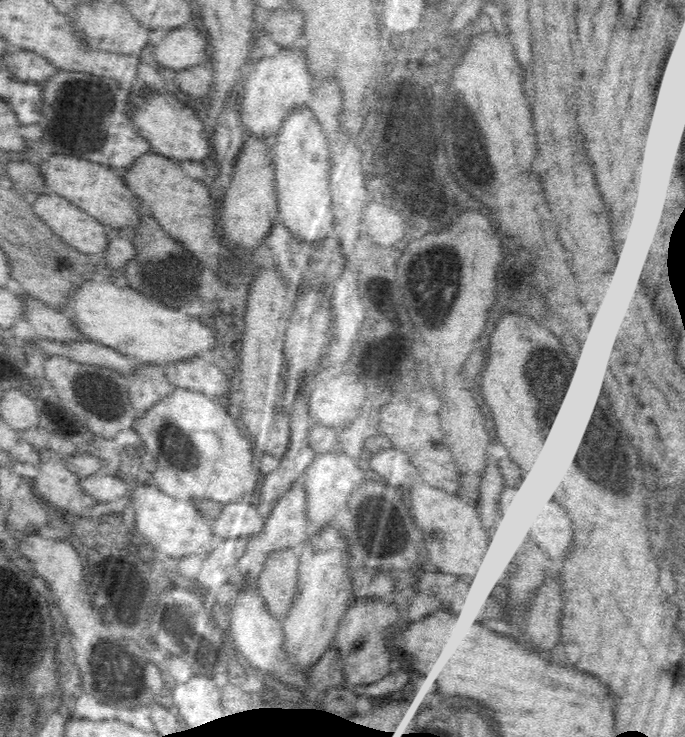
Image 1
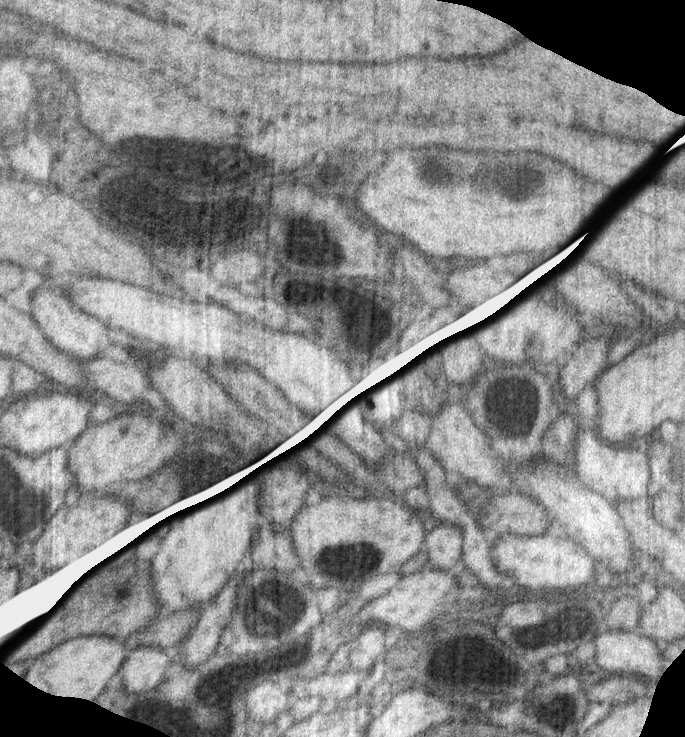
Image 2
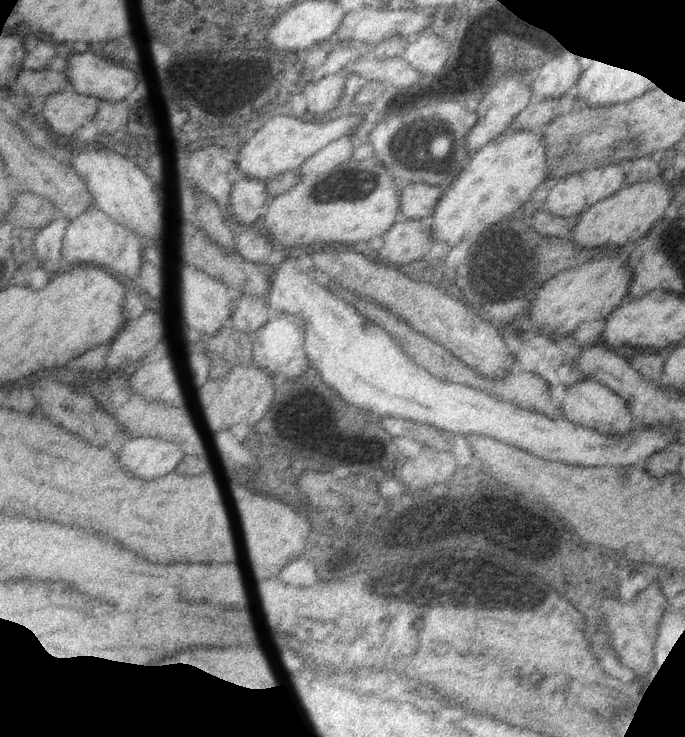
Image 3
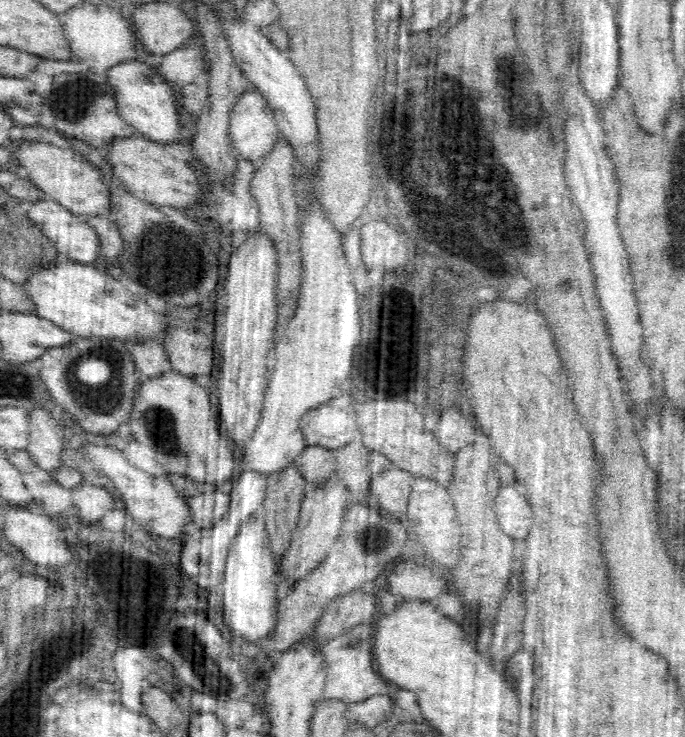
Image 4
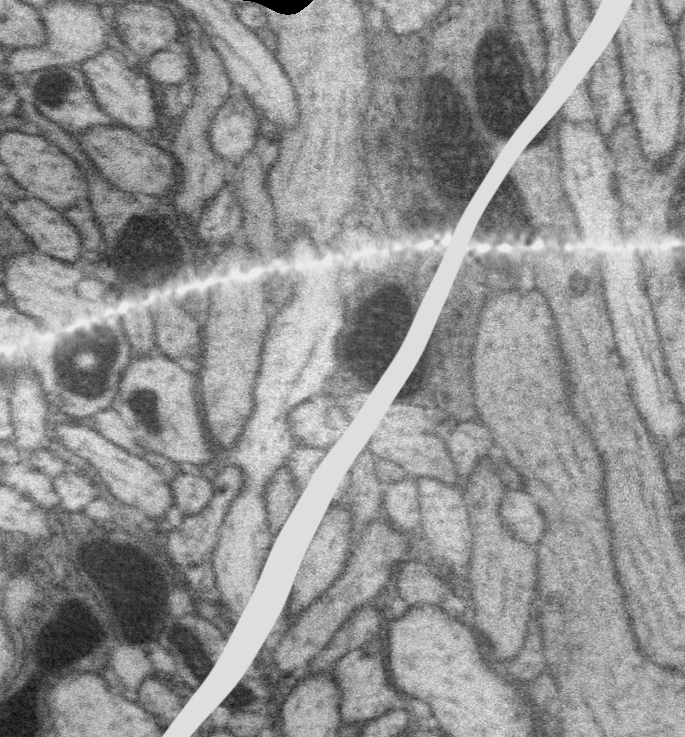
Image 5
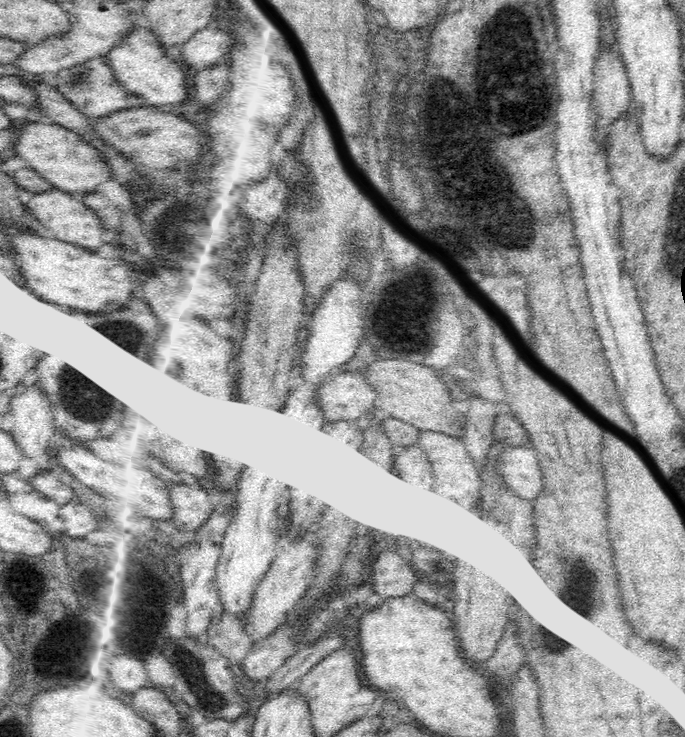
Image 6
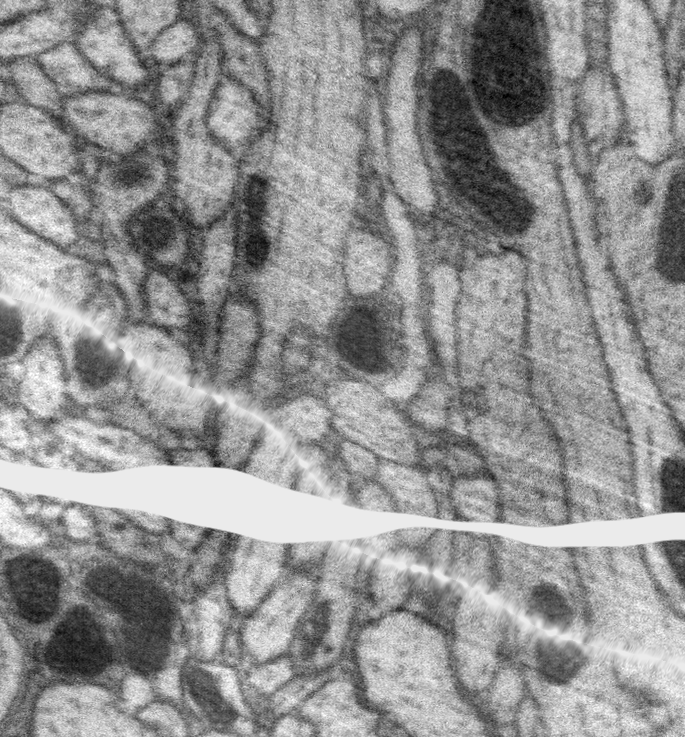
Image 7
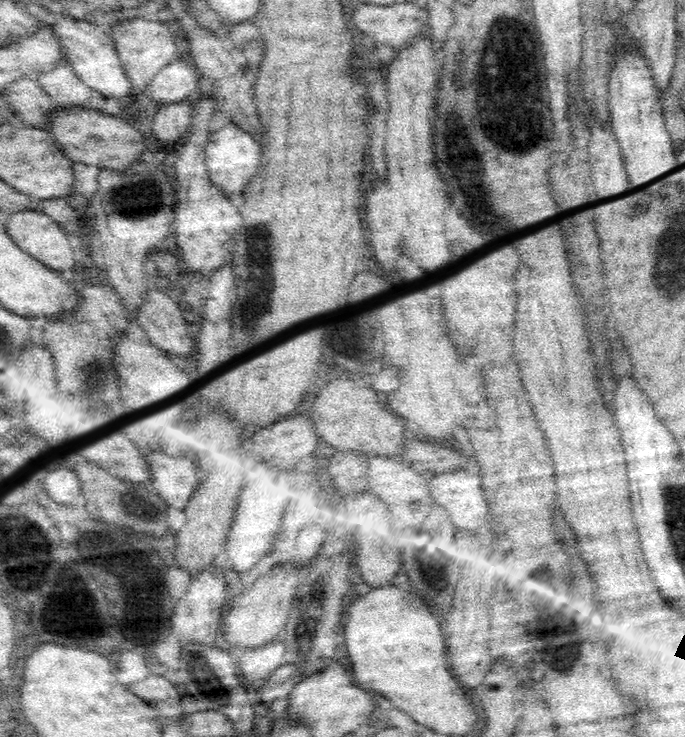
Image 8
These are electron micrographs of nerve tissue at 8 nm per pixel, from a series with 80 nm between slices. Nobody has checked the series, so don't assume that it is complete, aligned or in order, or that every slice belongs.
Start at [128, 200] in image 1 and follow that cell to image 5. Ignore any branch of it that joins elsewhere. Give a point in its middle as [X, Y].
[45, 172]

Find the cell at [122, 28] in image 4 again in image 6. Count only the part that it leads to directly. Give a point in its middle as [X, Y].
[98, 25]

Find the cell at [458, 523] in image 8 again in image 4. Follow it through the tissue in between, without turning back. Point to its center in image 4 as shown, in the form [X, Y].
[514, 515]

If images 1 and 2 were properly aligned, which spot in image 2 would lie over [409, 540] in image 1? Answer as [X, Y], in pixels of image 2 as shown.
[529, 373]

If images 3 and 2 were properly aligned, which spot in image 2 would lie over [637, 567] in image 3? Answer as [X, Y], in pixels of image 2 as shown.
[24, 176]

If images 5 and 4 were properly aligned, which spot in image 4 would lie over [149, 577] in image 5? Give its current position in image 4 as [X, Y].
[155, 585]

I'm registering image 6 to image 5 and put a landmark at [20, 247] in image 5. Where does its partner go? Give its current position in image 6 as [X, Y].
[47, 236]

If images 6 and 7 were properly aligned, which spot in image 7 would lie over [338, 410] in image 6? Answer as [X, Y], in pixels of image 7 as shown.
[304, 425]

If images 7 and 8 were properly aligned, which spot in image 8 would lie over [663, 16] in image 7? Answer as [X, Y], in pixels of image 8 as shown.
[663, 52]

